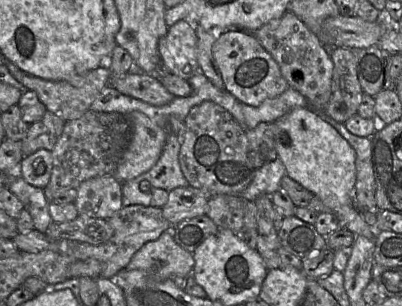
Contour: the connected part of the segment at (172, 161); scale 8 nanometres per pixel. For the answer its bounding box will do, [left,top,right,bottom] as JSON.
[139,133,188,191]

